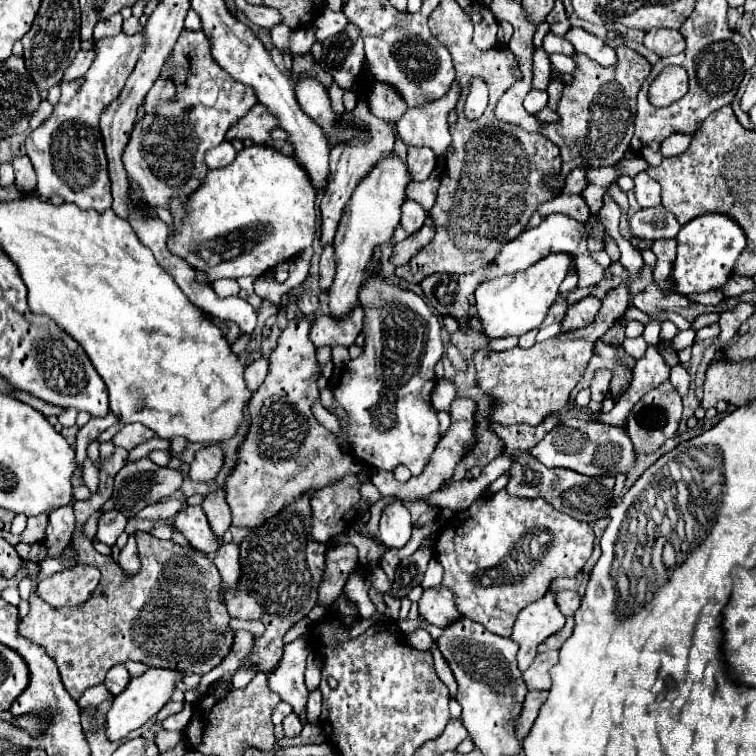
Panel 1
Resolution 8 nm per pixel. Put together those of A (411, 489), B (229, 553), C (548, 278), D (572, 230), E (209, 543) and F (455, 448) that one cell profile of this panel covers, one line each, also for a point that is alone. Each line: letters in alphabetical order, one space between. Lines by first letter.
A F
B
C
D
E

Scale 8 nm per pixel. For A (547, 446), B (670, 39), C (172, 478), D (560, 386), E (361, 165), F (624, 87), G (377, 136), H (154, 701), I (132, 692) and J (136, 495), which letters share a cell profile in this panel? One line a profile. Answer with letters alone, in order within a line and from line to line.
A
B
C J
D
E G
F
H I

